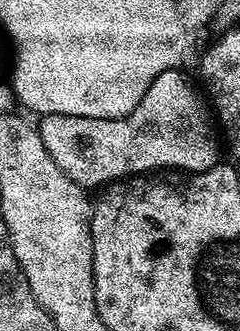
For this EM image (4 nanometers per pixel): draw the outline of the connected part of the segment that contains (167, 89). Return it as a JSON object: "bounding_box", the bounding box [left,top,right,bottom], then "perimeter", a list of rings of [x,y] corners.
{"bounding_box":[36,68,220,190],"perimeter":[[[177,68],[164,70],[164,74],[160,74],[152,82],[152,86],[148,86],[136,110],[132,110],[132,114],[120,117],[119,120],[84,118],[68,114],[41,117],[36,127],[44,150],[52,154],[52,162],[60,166],[63,174],[87,190],[98,190],[131,176],[154,174],[159,170],[177,170],[189,174],[214,168],[220,160],[220,146],[218,142],[216,144],[212,134],[214,120],[201,91],[196,84],[190,84],[184,73],[185,71]]]}

